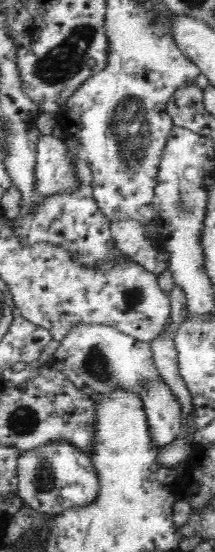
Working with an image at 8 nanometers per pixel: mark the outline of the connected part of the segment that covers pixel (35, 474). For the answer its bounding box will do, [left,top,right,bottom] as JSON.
[17,442,100,516]

